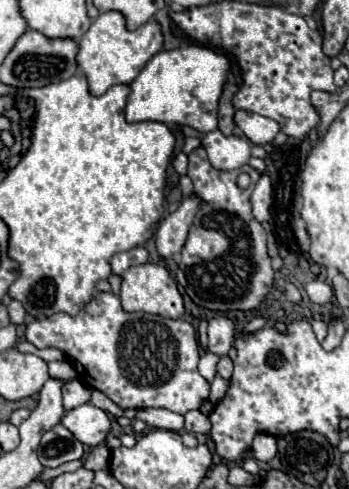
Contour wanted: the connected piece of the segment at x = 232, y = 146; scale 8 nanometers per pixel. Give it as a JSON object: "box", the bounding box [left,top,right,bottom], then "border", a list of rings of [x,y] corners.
{"box":[202,130,252,170],"border":[[[220,130],[202,136],[202,146],[208,152],[208,160],[216,170],[234,170],[250,160],[252,144],[240,136],[224,136]]]}

